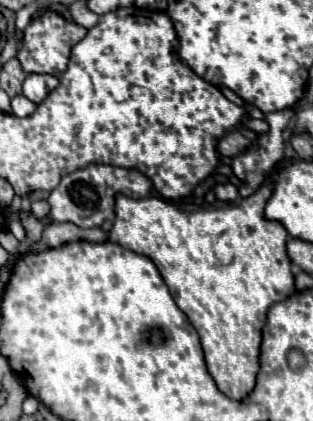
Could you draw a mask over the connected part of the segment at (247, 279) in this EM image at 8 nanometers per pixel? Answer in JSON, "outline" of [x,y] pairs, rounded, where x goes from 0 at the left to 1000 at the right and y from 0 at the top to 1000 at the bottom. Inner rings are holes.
{"outline":[[[856,413],[831,447],[805,466],[773,470],[767,485],[690,480],[677,489],[562,489],[556,480],[518,475],[505,466],[473,466],[454,475],[377,466],[371,523],[345,561],[351,575],[371,575],[409,594],[428,594],[435,603],[460,603],[492,618],[524,670],[543,684],[556,717],[607,755],[613,774],[639,793],[658,865],[677,898],[690,903],[690,917],[741,950],[780,950],[818,917],[818,888],[831,879],[837,774],[850,770],[856,732],[946,694],[914,603],[920,546],[888,523],[856,523],[843,513],[843,489],[869,466],[869,451],[875,428],[869,413]]]}

